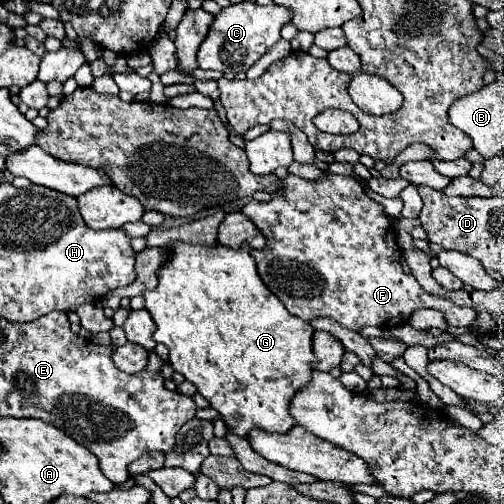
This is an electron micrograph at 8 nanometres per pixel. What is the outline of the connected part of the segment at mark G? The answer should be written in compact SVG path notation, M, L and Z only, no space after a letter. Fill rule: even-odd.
M172 240L164 246L164 252L166 252L166 260L158 268L158 286L152 292L144 292L142 296L146 300L146 310L150 312L152 320L156 322L154 340L164 344L170 350L172 368L176 372L184 374L184 378L190 380L198 388L198 392L210 402L210 406L220 412L220 416L226 420L228 428L232 428L238 436L246 438L250 428L262 428L266 432L286 432L286 430L290 430L296 422L292 420L292 416L288 412L288 402L290 402L290 398L294 396L296 390L300 390L304 384L310 382L310 370L312 370L310 364L316 360L314 354L312 354L314 328L308 322L302 322L300 318L286 314L286 308L282 306L282 302L278 302L278 298L274 294L270 294L270 290L266 290L266 284L262 282L262 278L258 278L250 250L230 250L226 246L216 246L216 244L204 246L204 244L192 244L192 242L184 242L184 240Z

